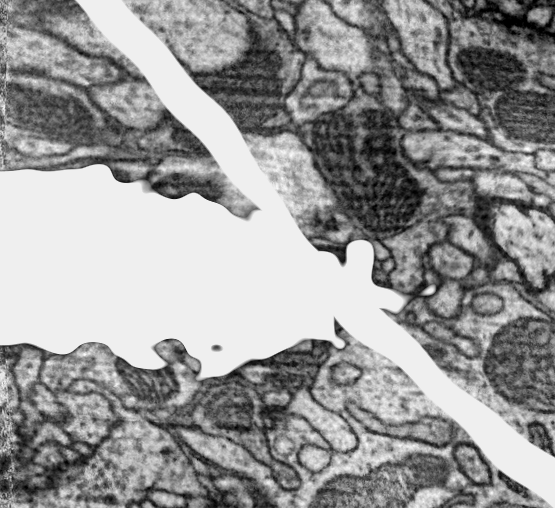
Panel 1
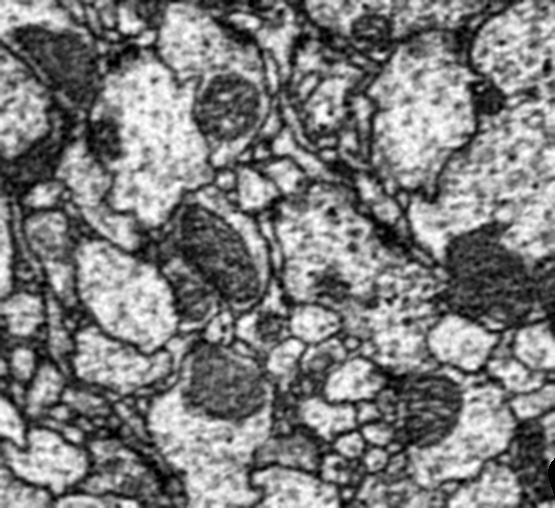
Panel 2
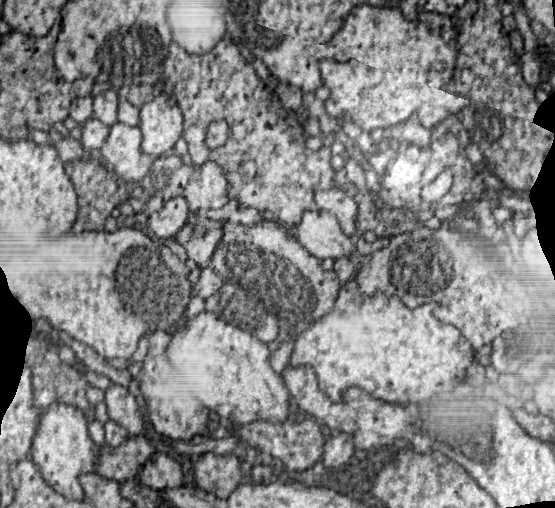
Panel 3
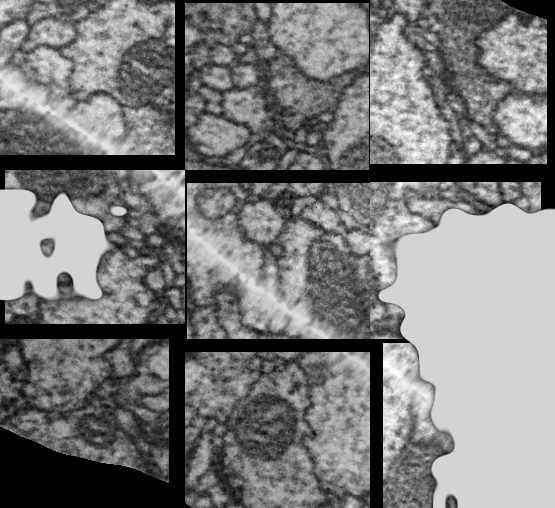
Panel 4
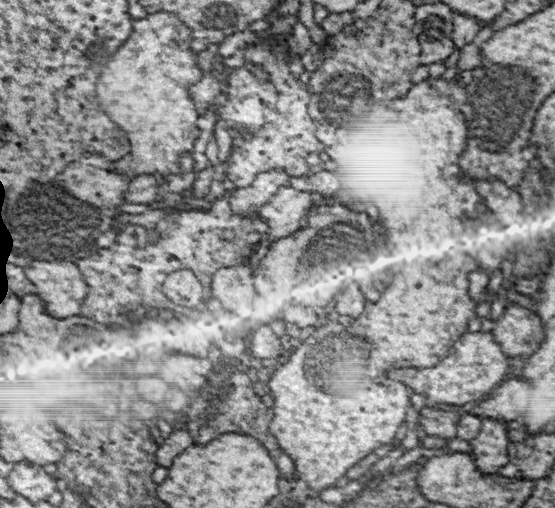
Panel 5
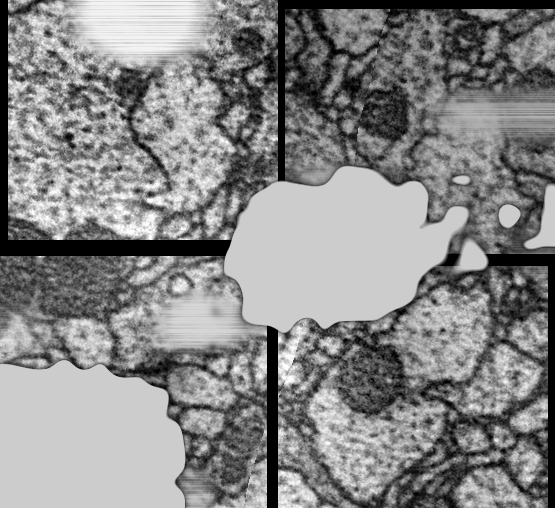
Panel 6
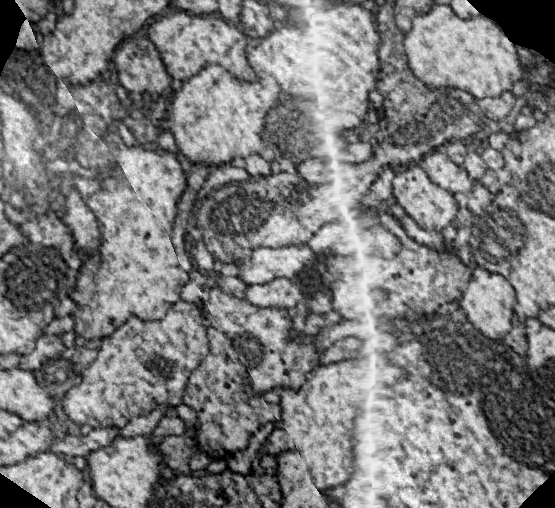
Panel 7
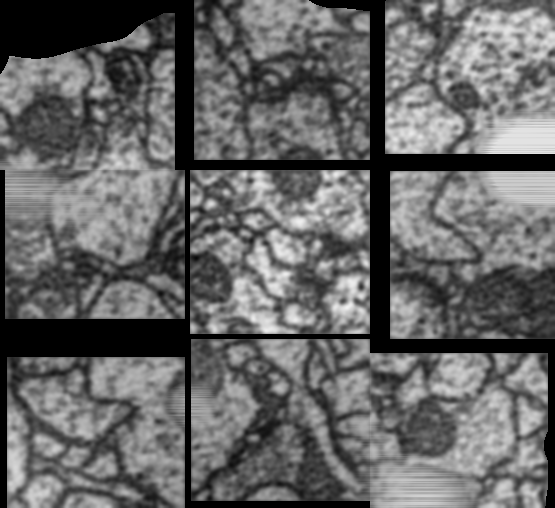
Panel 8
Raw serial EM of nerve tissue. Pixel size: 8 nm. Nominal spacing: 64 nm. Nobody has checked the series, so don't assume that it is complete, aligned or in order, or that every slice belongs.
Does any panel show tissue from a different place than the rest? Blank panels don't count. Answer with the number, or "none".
1

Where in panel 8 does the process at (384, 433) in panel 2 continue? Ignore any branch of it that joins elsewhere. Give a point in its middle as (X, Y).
(369, 453)

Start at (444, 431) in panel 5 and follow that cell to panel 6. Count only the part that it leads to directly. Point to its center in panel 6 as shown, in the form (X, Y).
(469, 439)

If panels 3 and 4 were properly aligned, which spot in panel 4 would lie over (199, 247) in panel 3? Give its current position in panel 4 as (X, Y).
(326, 220)

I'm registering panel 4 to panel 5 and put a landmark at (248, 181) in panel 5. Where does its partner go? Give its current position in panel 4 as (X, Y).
(214, 313)

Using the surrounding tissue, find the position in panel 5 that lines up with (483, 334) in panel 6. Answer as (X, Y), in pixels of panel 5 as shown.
(454, 322)

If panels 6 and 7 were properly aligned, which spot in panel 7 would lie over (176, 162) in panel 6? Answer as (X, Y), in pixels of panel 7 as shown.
(338, 414)

